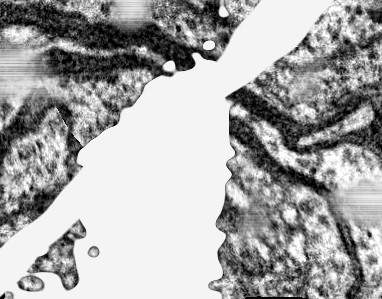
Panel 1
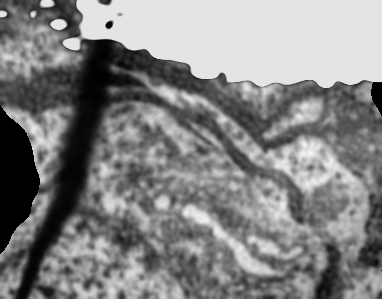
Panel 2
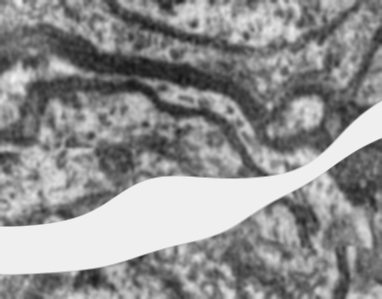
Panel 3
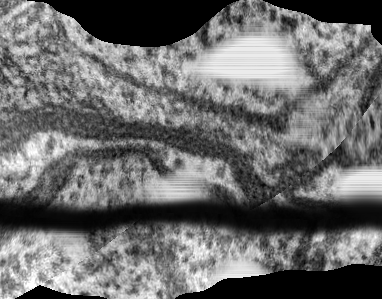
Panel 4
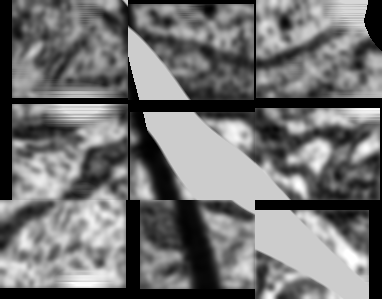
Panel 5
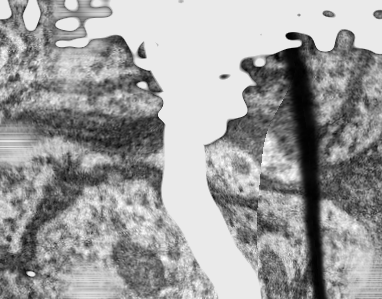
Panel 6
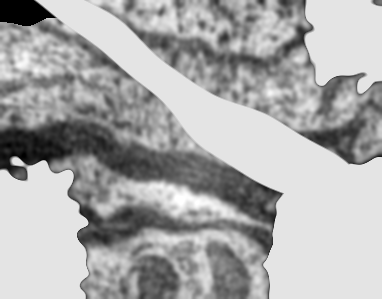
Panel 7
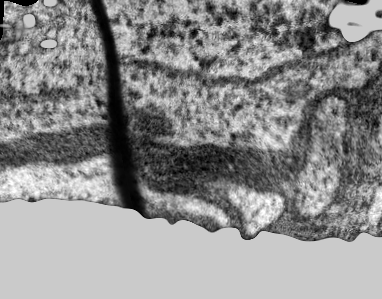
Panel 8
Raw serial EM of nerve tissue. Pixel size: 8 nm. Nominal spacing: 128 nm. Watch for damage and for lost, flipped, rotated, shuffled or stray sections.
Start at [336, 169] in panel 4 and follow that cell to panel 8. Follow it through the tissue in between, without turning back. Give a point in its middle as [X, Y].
[261, 209]

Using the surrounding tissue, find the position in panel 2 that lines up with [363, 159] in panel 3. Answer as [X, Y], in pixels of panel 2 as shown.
[347, 140]

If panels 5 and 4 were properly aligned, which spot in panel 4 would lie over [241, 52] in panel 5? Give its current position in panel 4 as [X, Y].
[241, 107]

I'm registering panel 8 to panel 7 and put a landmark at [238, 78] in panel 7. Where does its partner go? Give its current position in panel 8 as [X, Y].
[224, 94]

